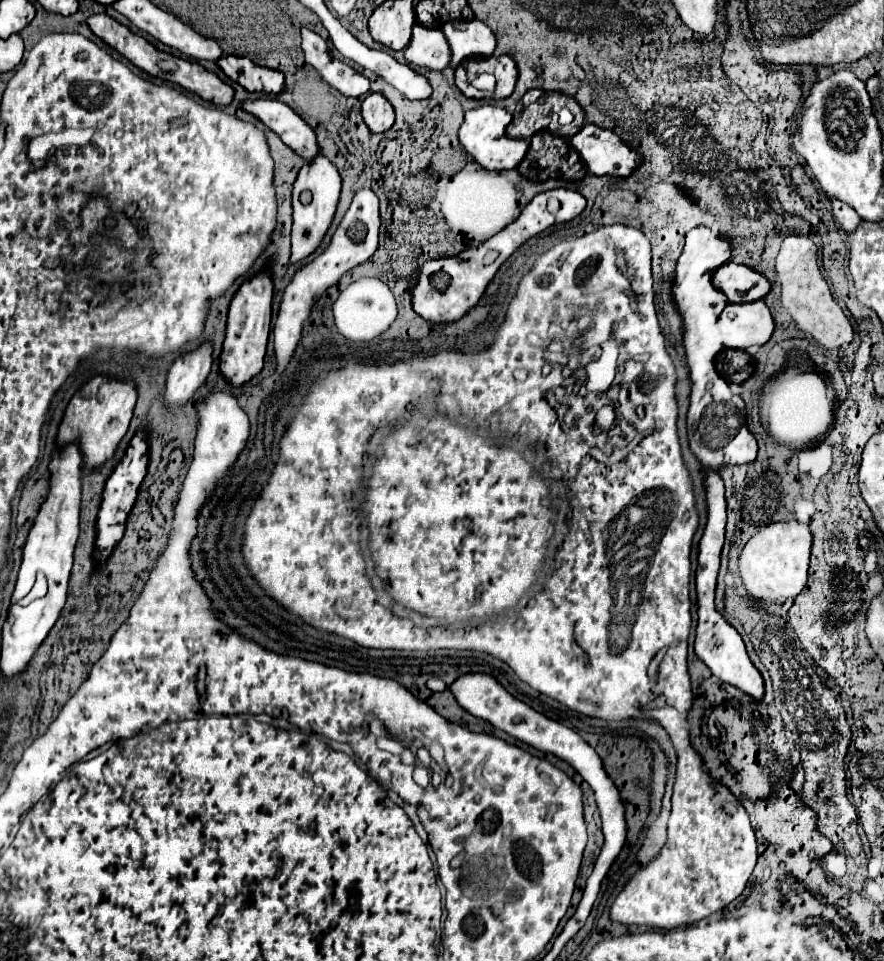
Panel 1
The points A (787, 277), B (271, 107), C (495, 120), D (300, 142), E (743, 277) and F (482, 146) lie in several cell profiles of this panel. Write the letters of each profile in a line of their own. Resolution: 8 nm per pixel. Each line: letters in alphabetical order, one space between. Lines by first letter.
A
B D
C F
E

